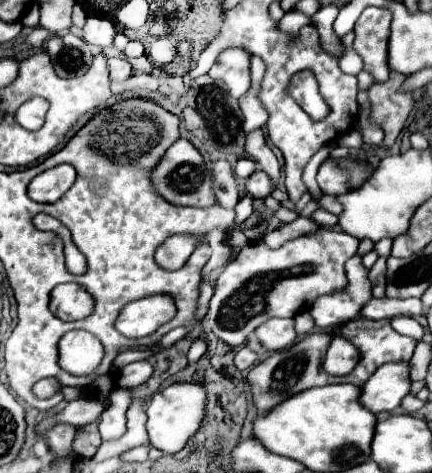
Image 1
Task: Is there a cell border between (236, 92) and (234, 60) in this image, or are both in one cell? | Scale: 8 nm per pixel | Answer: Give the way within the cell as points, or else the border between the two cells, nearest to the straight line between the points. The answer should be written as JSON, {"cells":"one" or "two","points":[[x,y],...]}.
{"cells":"one","points":[[236,76]]}

